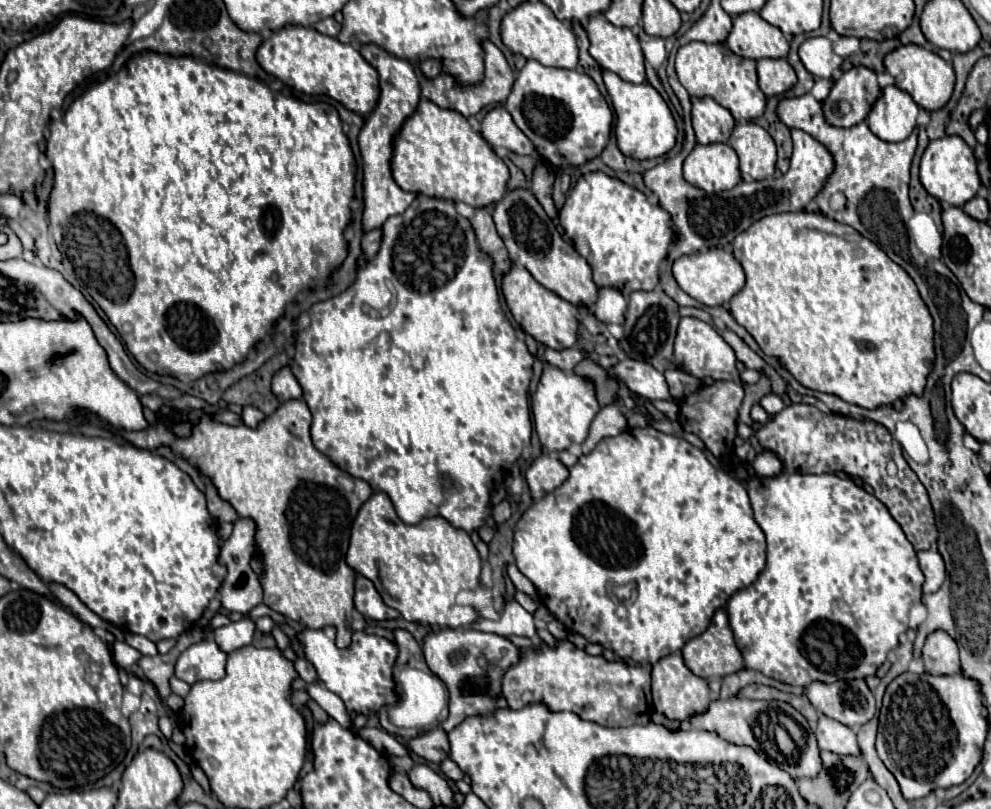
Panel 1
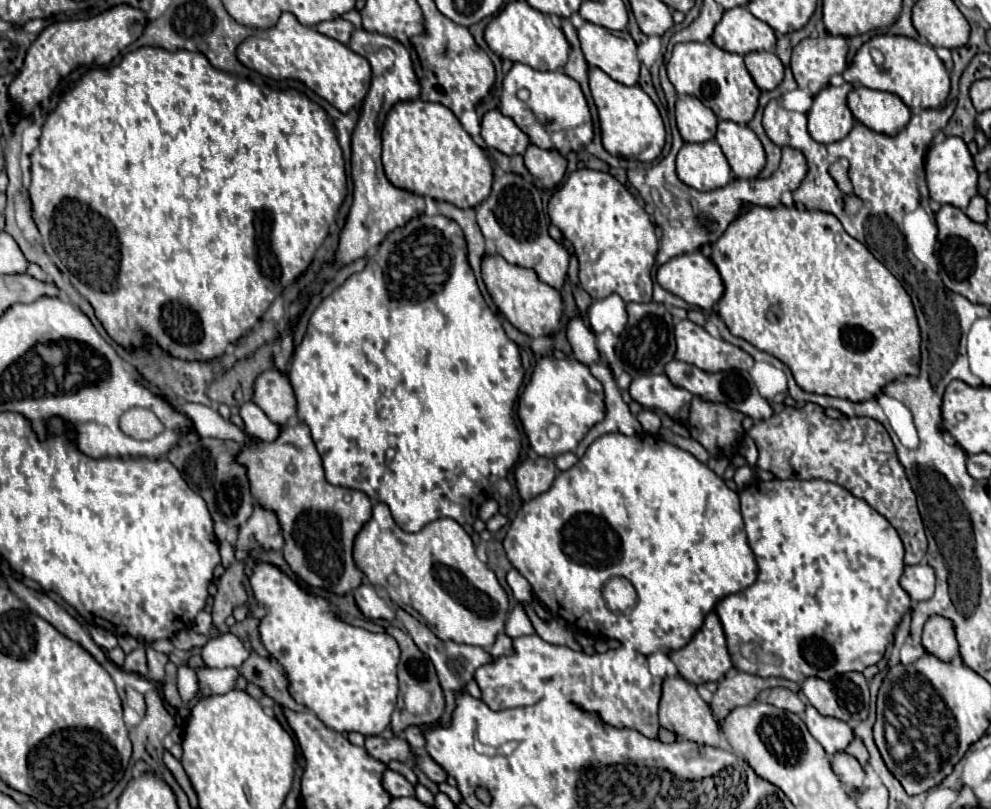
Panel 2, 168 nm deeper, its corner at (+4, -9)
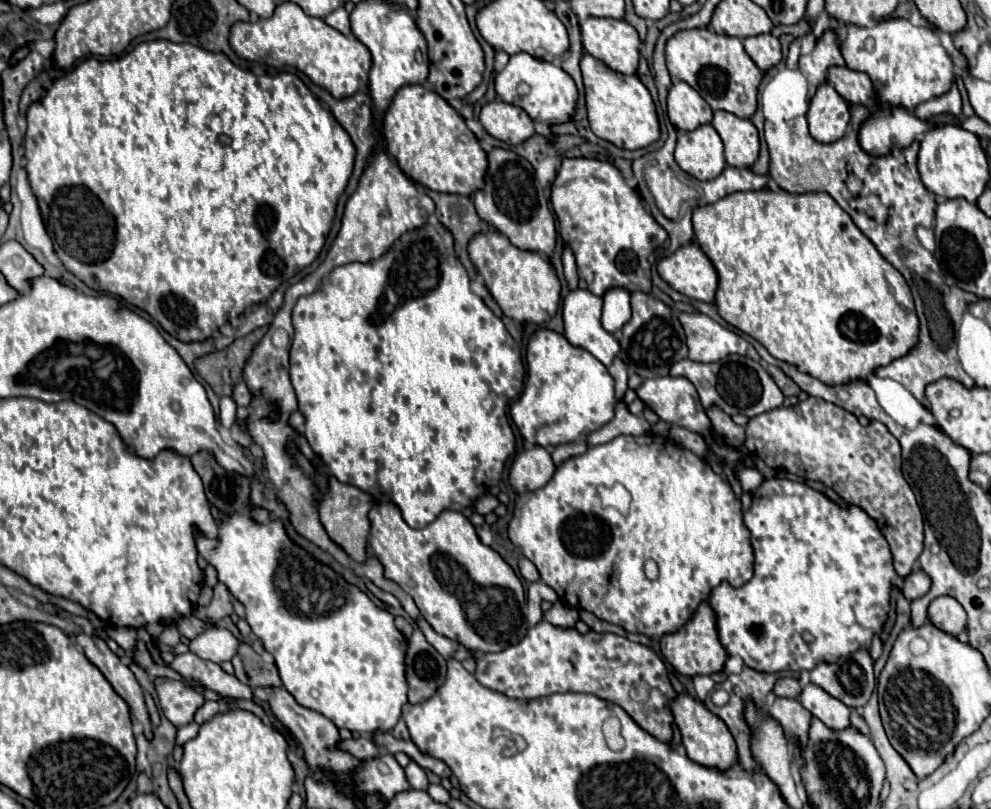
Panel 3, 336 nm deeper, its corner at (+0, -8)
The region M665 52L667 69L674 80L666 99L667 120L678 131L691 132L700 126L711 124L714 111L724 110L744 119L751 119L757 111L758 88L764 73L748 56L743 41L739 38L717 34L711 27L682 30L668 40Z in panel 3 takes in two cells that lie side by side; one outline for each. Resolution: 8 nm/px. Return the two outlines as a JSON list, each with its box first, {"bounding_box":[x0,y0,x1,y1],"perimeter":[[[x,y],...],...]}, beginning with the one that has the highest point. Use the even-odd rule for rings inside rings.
[{"bounding_box":[665,27,764,119],"perimeter":[[[711,27],[682,30],[668,40],[665,52],[665,60],[671,79],[690,84],[713,111],[724,110],[744,119],[751,119],[754,112],[757,111],[758,88],[764,73],[748,56],[744,50],[743,41],[739,38],[717,34]]]},{"bounding_box":[666,80,714,132],"perimeter":[[[674,80],[666,100],[667,120],[678,131],[691,132],[711,124],[714,111],[687,82]]]}]

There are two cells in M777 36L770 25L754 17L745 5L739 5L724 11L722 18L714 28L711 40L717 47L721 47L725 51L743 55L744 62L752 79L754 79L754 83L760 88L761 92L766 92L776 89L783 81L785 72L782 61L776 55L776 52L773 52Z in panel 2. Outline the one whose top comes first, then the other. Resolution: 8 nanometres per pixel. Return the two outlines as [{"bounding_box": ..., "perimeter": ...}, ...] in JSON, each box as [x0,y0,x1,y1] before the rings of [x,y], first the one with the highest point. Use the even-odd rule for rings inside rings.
[{"bounding_box":[711,5,777,55],"perimeter":[[[739,5],[724,11],[711,40],[725,51],[747,55],[751,51],[773,51],[777,36],[770,25],[754,17],[745,5]]]},{"bounding_box":[743,50,784,92],"perimeter":[[[770,50],[751,51],[743,57],[748,72],[761,92],[774,90],[783,81],[784,65],[776,52]]]}]

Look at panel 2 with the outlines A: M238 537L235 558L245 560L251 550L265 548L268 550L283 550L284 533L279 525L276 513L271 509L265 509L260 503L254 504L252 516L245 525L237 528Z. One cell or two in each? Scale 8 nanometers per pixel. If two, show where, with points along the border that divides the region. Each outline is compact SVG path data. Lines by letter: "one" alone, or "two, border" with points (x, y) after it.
A: one

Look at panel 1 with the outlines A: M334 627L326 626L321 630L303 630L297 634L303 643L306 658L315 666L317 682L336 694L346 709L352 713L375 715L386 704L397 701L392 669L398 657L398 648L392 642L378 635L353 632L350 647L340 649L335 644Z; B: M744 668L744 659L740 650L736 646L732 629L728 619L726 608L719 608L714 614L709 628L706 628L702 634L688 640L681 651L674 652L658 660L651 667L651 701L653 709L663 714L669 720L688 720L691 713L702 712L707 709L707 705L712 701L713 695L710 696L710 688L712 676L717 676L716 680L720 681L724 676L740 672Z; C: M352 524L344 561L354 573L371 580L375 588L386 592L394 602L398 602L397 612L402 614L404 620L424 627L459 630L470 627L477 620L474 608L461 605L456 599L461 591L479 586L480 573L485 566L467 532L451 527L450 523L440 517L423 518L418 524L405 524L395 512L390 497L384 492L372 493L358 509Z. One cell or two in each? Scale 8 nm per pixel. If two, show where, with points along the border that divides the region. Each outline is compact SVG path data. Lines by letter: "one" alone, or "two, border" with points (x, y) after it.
A: one
B: two, border (681, 651), (680, 653), (685, 665), (693, 673), (710, 680)
C: one

